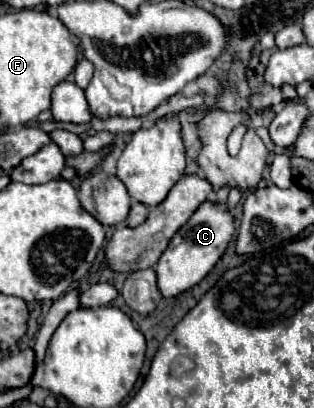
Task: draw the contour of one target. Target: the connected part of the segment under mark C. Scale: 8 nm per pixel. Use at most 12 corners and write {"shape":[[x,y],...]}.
{"shape":[[203,202],[157,262],[173,298],[225,254],[233,214]]}

